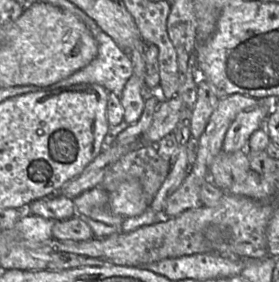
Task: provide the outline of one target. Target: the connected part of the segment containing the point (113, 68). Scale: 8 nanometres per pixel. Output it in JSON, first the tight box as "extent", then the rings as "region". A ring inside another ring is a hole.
{"extent":[47,31,133,97],"region":[[[100,31],[92,35],[98,44],[97,56],[69,77],[47,86],[62,88],[95,83],[120,97],[127,80],[133,74],[131,60],[105,32]]]}

